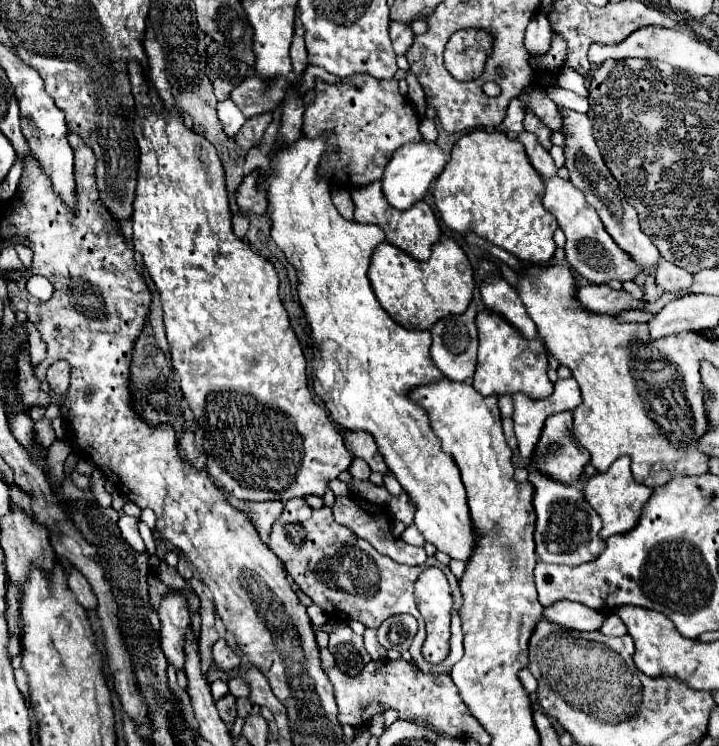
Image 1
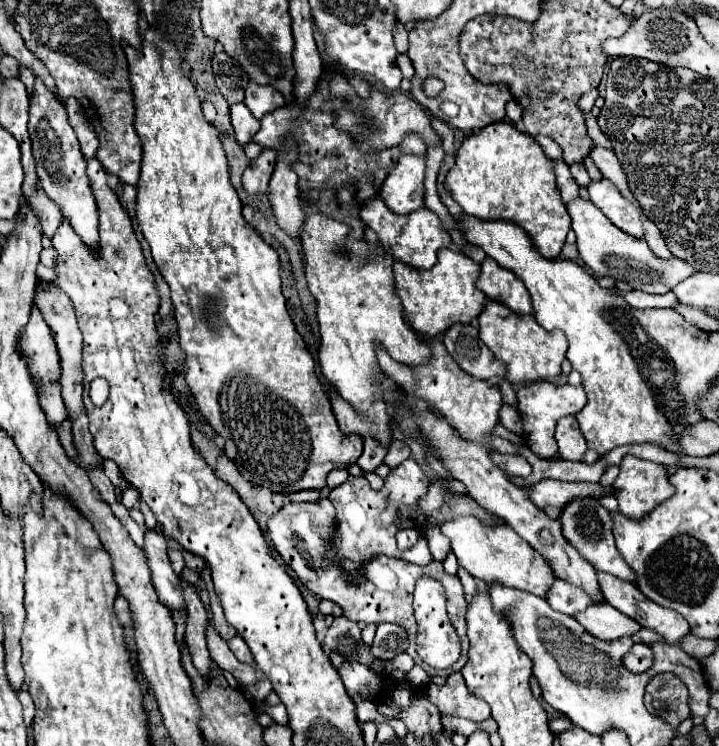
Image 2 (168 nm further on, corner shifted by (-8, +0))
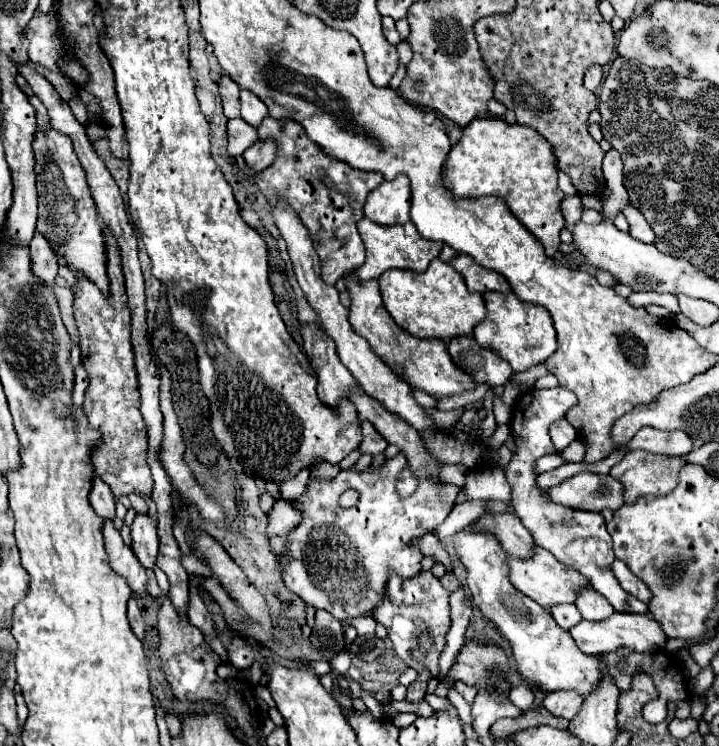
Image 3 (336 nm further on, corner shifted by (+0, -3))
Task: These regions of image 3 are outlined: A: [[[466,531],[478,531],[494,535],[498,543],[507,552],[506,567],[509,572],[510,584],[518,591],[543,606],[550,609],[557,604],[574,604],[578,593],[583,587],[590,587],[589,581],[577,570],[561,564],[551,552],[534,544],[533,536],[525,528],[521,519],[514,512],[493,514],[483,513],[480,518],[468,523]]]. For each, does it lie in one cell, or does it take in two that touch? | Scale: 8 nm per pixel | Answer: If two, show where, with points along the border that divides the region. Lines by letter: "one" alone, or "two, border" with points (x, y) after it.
A: two, border (536, 545), (533, 548), (533, 552), (527, 557), (512, 555), (508, 557)

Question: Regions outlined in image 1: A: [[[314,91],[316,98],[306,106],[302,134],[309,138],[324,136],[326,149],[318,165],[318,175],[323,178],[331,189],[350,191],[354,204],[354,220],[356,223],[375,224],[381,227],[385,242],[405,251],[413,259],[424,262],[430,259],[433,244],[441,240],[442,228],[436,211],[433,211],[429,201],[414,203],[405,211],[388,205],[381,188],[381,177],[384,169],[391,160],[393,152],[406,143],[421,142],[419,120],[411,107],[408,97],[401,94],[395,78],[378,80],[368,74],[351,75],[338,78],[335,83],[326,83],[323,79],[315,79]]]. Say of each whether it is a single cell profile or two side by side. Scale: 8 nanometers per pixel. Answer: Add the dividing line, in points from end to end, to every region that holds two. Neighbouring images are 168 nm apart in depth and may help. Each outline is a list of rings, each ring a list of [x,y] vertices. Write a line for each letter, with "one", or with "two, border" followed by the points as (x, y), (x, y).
A: two, border (379, 180), (373, 180), (350, 192)

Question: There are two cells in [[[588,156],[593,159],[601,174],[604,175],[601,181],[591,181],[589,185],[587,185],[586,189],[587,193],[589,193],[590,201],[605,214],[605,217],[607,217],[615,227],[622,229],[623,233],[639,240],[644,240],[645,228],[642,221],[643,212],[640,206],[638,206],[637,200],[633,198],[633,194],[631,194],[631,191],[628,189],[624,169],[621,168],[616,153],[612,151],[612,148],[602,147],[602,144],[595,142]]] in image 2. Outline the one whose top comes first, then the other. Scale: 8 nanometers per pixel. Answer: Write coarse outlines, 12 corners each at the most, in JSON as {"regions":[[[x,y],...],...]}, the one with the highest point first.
{"regions":[[[595,142],[588,156],[601,174],[637,204],[612,148]],[[603,176],[586,189],[615,227],[644,240],[640,206]]]}

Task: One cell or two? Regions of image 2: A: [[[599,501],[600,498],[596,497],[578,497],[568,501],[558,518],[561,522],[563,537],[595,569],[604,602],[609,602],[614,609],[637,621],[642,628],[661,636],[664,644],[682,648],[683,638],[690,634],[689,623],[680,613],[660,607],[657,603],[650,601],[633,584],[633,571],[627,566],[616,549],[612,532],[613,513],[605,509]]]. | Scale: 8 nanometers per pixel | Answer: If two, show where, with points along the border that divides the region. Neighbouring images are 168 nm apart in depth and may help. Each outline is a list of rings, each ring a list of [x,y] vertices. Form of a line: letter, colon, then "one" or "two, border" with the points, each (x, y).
A: two, border (596, 572), (606, 572), (632, 582)

